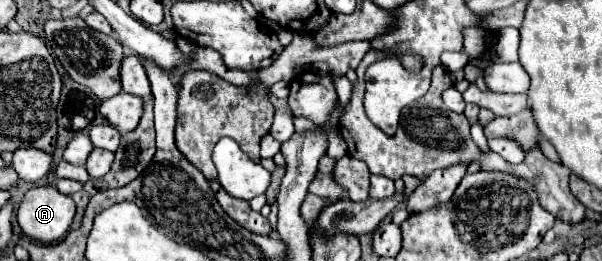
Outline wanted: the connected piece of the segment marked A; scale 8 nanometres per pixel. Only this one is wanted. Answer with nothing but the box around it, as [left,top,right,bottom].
[18,186,76,242]

